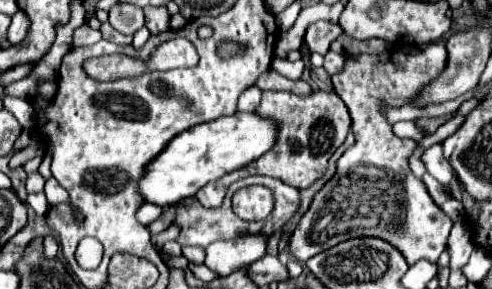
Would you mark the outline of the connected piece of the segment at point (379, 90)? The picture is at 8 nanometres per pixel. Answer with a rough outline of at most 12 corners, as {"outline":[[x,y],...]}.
{"outline":[[445,43],[357,53],[331,75],[355,143],[291,237],[437,263],[453,221],[383,109],[417,103]]}

